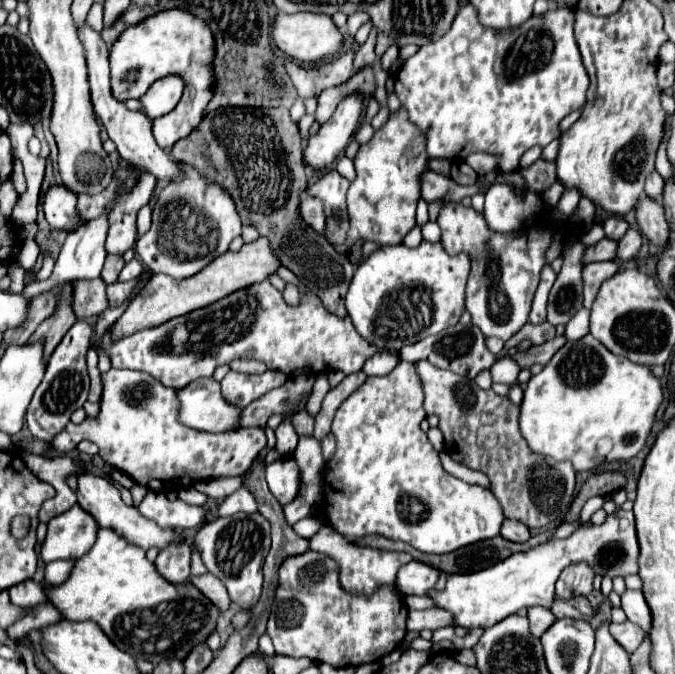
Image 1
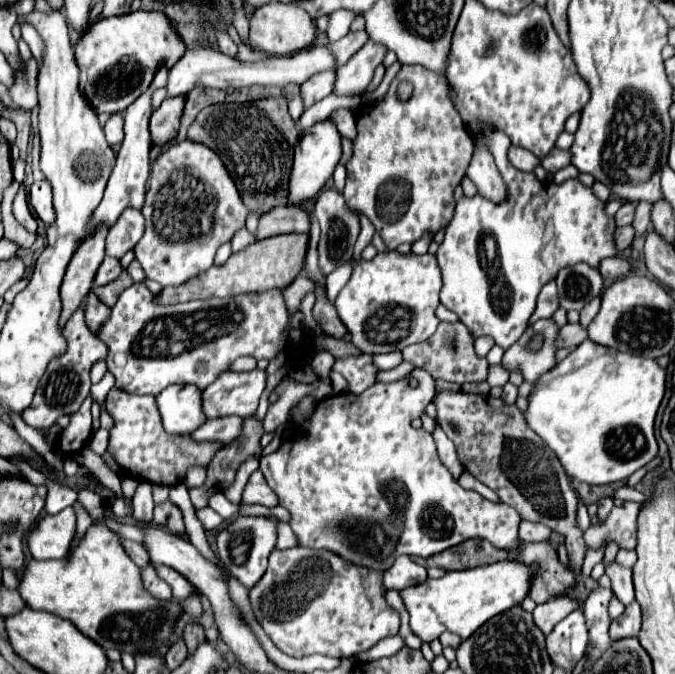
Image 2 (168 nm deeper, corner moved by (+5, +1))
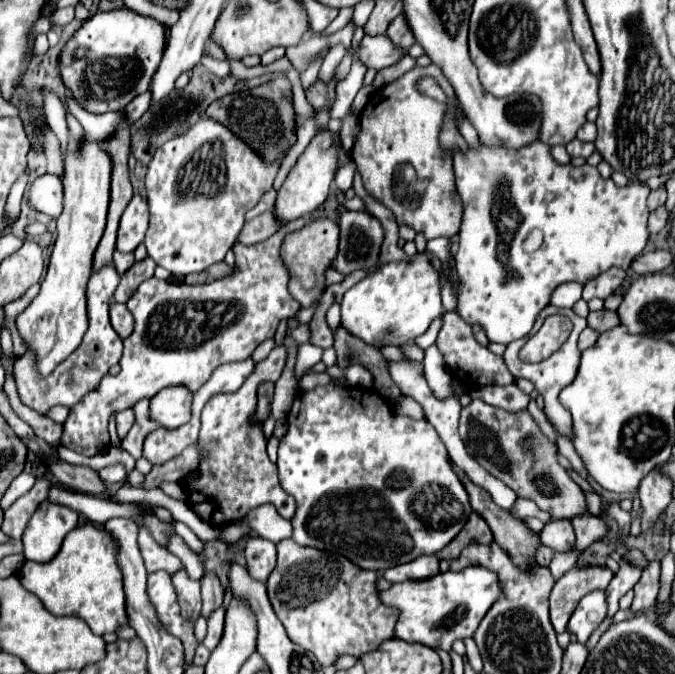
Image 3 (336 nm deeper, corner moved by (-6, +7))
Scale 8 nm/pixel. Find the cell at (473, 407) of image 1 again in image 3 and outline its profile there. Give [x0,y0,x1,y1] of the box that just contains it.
[460,399,588,519]

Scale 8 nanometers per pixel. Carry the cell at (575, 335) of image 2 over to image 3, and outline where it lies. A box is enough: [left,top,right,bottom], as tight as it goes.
[588,311,620,333]

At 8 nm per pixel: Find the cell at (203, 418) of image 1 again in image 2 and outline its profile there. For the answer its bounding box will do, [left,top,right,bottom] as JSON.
[157,387,205,435]

